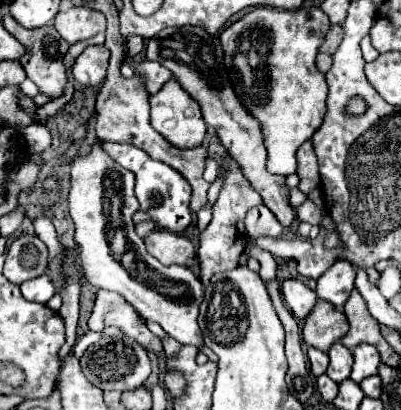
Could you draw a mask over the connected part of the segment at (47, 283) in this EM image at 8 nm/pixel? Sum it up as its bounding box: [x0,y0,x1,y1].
[21,274,55,304]

